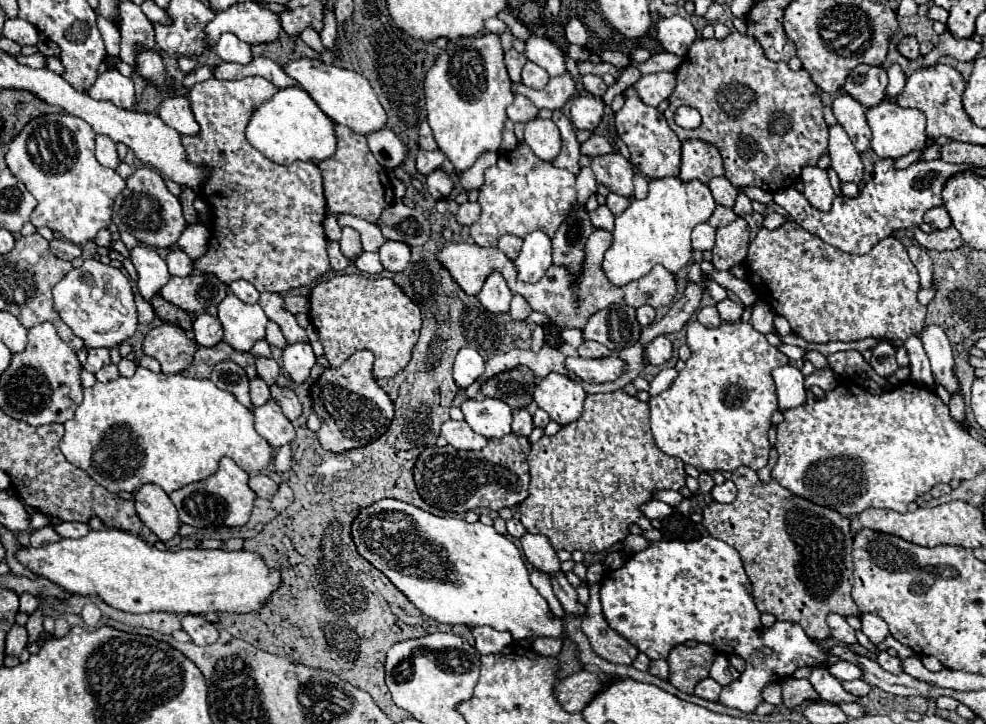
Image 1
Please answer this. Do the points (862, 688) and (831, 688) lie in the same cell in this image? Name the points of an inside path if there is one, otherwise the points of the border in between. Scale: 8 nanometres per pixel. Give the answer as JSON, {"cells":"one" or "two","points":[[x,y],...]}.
{"cells":"two","points":[[842,682],[842,686],[848,692],[850,692],[850,694],[853,694],[855,697],[857,697],[857,699]]}

